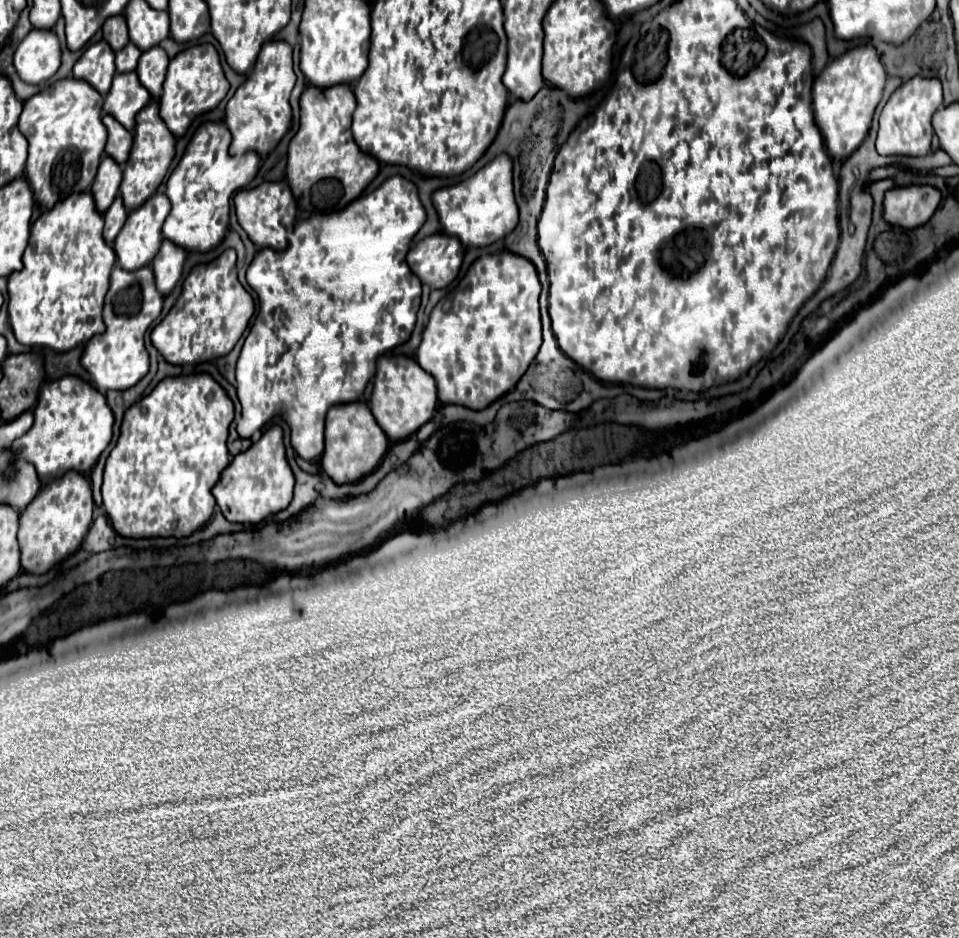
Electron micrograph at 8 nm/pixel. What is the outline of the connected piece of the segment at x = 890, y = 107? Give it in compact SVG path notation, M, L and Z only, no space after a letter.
M914 76L904 82L888 100L880 116L876 150L882 156L926 156L934 136L932 116L942 104L942 84L938 78Z

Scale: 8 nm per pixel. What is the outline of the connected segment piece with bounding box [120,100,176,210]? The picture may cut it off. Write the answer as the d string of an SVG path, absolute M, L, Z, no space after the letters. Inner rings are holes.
M156 100L138 112L134 140L136 140L136 144L132 146L130 158L124 166L124 178L120 184L120 192L122 192L122 200L124 200L126 210L134 210L134 208L142 206L156 192L156 188L162 184L162 180L174 160L174 154L176 154L174 136L166 128L162 118L158 116L158 102ZM134 148L136 148L136 154L134 154Z

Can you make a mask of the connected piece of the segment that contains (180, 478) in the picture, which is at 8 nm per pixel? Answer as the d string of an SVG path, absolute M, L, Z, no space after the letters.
M188 374L188 376L178 376L178 378L164 378L148 396L144 396L138 404L130 406L124 414L122 420L122 430L120 430L120 438L118 444L114 446L114 450L110 452L108 460L106 460L106 468L104 468L104 484L102 484L102 498L104 498L104 508L106 514L112 522L112 528L126 538L166 538L166 536L174 536L174 538L184 538L190 536L192 532L196 532L198 528L202 528L216 506L216 500L212 496L212 488L220 478L220 472L228 466L228 448L226 448L226 438L228 438L228 428L230 422L234 420L234 404L228 398L228 394L222 390L222 386L210 376L210 374Z

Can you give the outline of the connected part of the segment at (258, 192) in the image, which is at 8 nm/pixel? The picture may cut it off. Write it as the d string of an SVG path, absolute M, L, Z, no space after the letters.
M286 180L280 182L264 182L252 190L240 190L234 196L234 206L236 206L236 216L248 238L258 246L258 248L272 248L272 250L284 250L288 246L288 226L286 226L286 216L294 220L296 214L296 200L292 198L290 186Z

